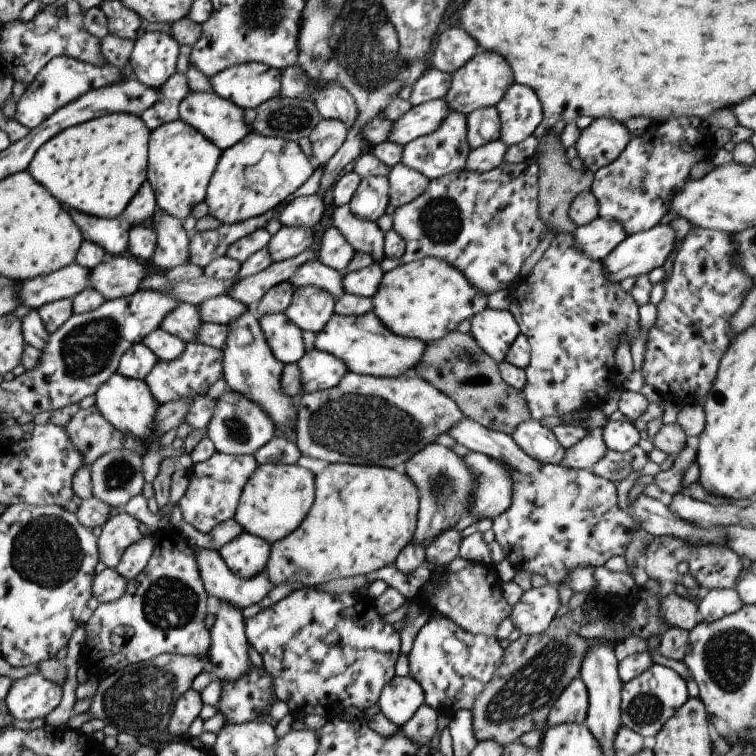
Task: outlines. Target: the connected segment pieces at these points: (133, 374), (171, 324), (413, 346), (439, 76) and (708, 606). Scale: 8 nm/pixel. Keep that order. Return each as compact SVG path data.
M143 343L132 344L118 360L117 374L142 381L158 358Z
M179 303L169 314L163 317L158 328L180 338L187 344L195 342L196 332L201 323L203 322L196 306L189 303Z
M369 311L358 317L342 317L333 312L323 330L315 335L313 346L339 357L347 370L354 373L374 377L396 377L413 370L425 350L426 343L416 338L393 334L372 311Z
M429 66L429 69L412 84L408 101L414 107L431 99L443 99L449 87L450 73Z
M734 588L709 589L696 602L699 620L711 622L725 615L737 612L744 602Z

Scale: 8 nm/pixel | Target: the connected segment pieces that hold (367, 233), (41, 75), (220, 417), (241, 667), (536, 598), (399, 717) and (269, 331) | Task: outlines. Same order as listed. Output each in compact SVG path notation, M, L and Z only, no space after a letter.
M347 205L334 206L331 222L355 252L368 254L377 264L384 256L384 234L374 222L351 214Z
M67 55L53 57L25 87L23 94L16 102L14 119L28 129L34 129L56 110L75 100L78 96L85 94L88 90L98 89L119 81L124 81L120 70L111 67L107 62L96 67L91 63Z
M229 389L221 393L212 412L211 420L206 426L206 436L213 443L217 453L226 455L252 455L267 441L276 435L276 428L270 418L250 399Z
M219 600L210 601L207 612L213 614L213 624L208 628L210 645L208 648L208 670L214 681L234 681L246 673L249 666L247 646L249 645L244 631L244 618L241 610L231 603Z
M553 584L530 588L520 596L510 611L510 620L520 634L536 635L543 632L557 615L559 597Z
M409 675L394 676L380 690L377 706L379 712L399 728L423 705L422 688Z
M283 313L258 316L258 323L275 360L284 365L300 359L305 352L301 331Z

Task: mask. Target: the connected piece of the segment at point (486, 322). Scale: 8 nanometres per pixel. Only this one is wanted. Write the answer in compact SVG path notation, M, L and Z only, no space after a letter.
M485 307L470 320L471 338L496 363L503 361L509 345L519 333L517 323L507 309L495 310Z

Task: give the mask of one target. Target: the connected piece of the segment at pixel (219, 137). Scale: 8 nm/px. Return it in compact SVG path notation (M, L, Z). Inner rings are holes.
M188 92L178 104L178 118L198 130L220 151L228 149L251 132L249 125L243 121L243 109L232 102L212 93Z

